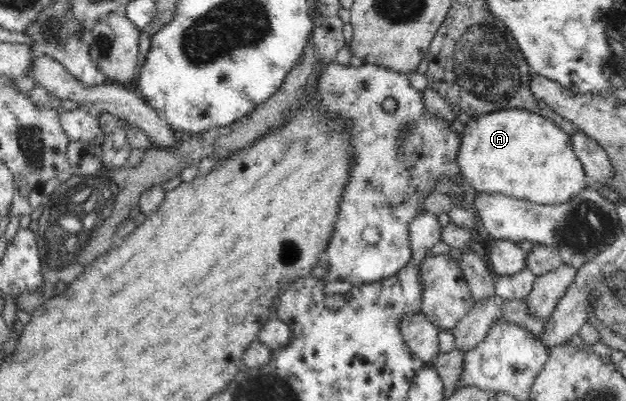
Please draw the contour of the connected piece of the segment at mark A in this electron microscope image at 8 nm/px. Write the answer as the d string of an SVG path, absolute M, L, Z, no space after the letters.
M516 106L466 119L457 162L464 180L478 193L552 205L587 188L586 172L573 150L571 135L551 118Z

